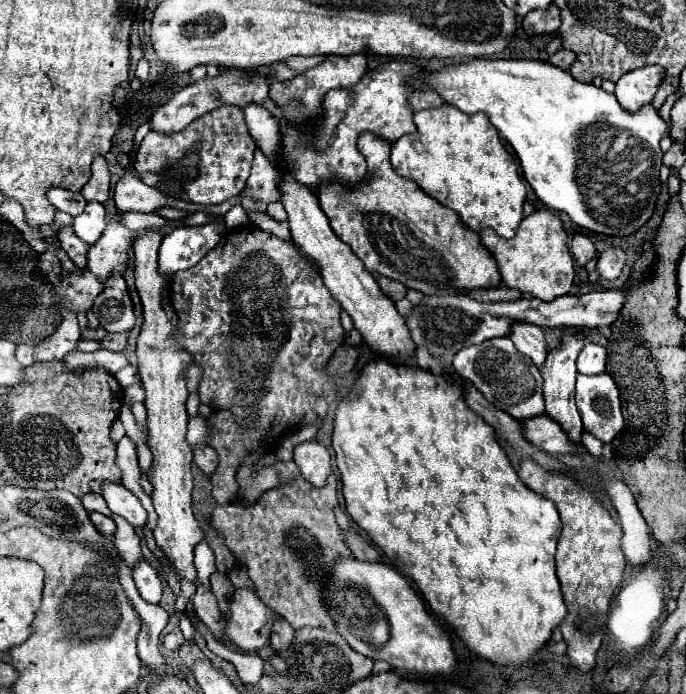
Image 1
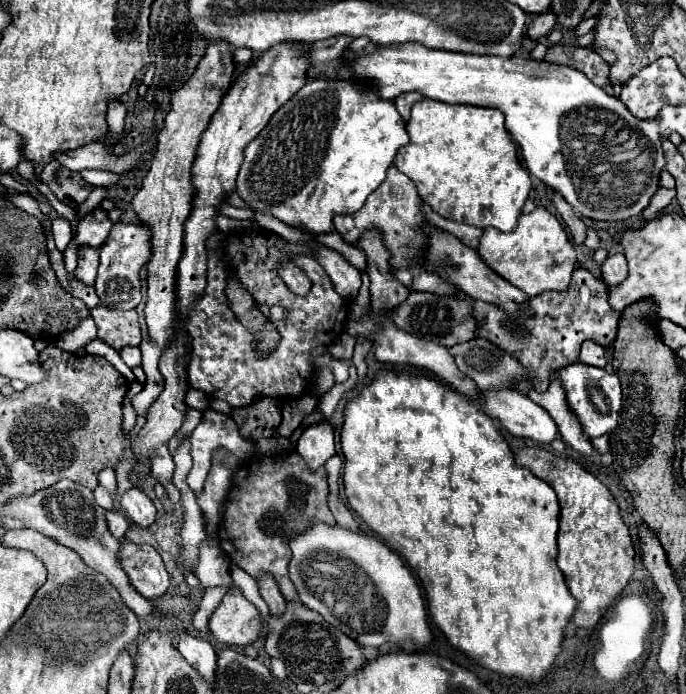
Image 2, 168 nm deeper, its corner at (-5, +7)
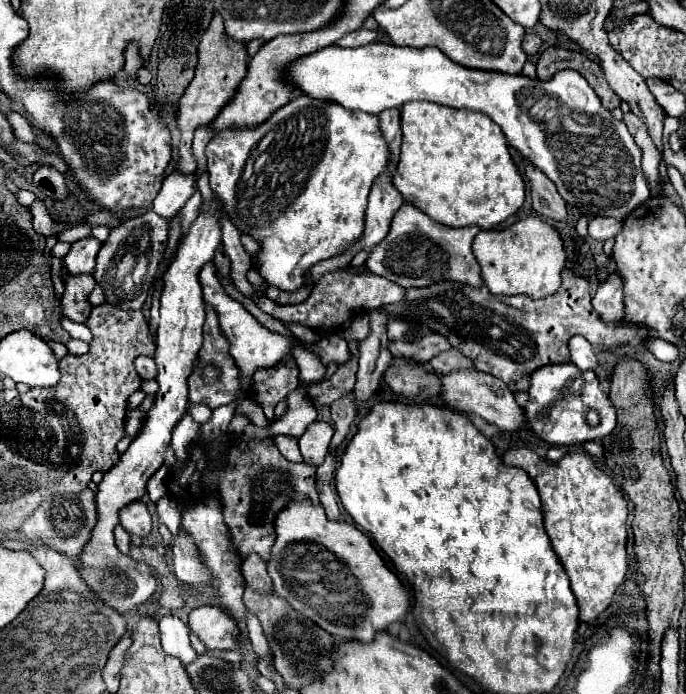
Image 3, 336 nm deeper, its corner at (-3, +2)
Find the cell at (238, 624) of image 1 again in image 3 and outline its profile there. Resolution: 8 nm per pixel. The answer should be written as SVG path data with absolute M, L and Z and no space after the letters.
M207 605L193 609L187 625L207 649L227 651L239 645L239 627L235 625L235 619L221 607Z

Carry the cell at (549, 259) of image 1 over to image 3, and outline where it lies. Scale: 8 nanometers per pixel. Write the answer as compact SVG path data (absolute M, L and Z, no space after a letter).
M527 217L503 231L481 231L473 241L473 255L481 267L481 279L493 295L527 295L541 299L561 285L565 251L559 233L539 217Z

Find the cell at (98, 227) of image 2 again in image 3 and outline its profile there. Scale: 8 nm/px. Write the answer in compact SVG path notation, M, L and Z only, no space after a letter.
M93 237L75 241L71 245L71 251L63 259L67 263L68 273L72 275L93 274L99 247L101 247L101 241Z

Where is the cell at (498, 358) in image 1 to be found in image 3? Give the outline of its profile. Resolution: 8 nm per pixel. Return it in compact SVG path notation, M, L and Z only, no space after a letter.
M449 349L445 353L439 353L435 355L429 365L437 371L437 373L449 373L449 371L455 371L455 369L469 369L473 367L471 361L467 361L467 357L463 357L457 349Z

